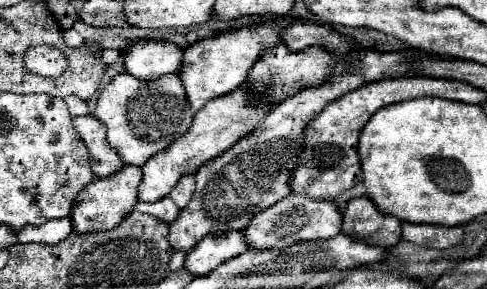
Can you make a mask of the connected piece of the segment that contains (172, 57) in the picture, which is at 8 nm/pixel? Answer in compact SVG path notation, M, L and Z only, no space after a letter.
M137 41L129 43L123 53L125 71L137 79L159 79L167 73L179 73L183 49L169 41Z

